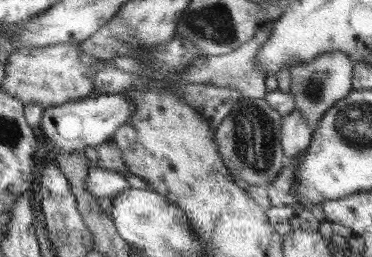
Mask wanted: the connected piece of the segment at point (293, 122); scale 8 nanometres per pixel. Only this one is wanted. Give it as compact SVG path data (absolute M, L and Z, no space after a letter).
M294 108L290 114L282 116L281 133L280 142L285 160L293 159L307 150L313 135L299 108Z

